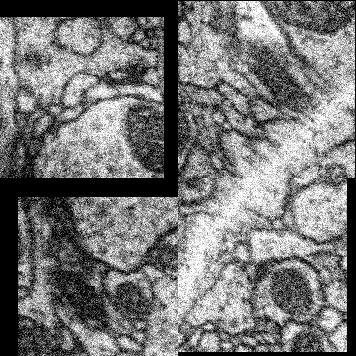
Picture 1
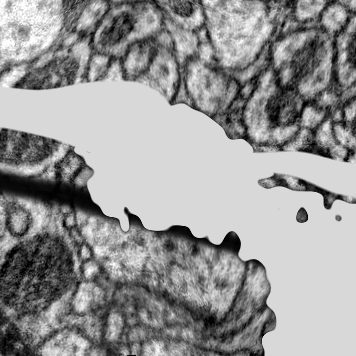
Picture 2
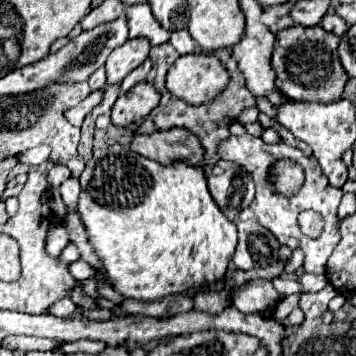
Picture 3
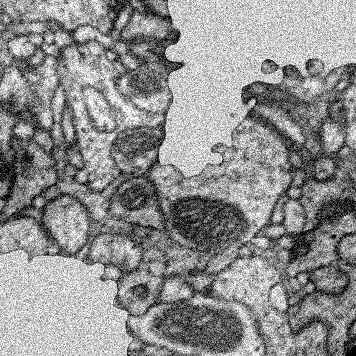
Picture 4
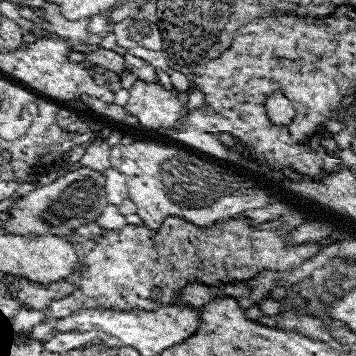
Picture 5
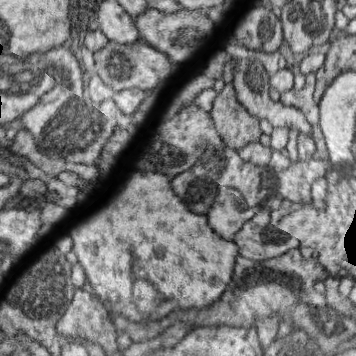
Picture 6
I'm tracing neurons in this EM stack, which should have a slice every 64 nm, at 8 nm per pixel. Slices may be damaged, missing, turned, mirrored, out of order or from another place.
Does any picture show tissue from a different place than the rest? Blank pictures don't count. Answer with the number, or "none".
5

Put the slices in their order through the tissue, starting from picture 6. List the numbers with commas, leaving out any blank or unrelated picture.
6, 2, 4, 1, 3

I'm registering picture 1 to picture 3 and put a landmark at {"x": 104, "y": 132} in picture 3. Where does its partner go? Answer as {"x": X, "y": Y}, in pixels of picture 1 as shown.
{"x": 208, "y": 120}

